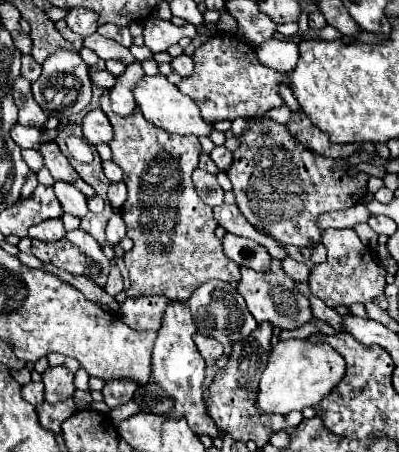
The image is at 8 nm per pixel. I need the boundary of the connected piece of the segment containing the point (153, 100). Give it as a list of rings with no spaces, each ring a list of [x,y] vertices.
[[[145,75],[133,87],[133,95],[135,95],[135,103],[141,109],[143,117],[147,121],[151,121],[153,125],[161,127],[161,129],[167,129],[169,133],[177,133],[177,135],[197,135],[197,137],[201,137],[201,135],[209,135],[211,129],[213,129],[199,115],[199,107],[187,95],[183,95],[175,85],[171,85],[165,75],[153,75],[153,77]]]

